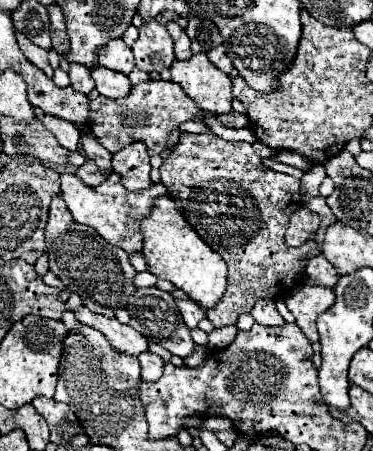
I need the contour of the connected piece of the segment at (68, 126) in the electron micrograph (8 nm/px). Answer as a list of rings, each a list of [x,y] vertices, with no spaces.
[[[33,108],[33,112],[35,112],[35,118],[41,120],[41,124],[57,138],[57,142],[63,148],[77,150],[77,144],[79,144],[81,134],[79,134],[79,130],[77,130],[75,124],[71,124],[71,122],[59,118],[59,116],[51,116],[51,114],[43,112],[41,108]]]

